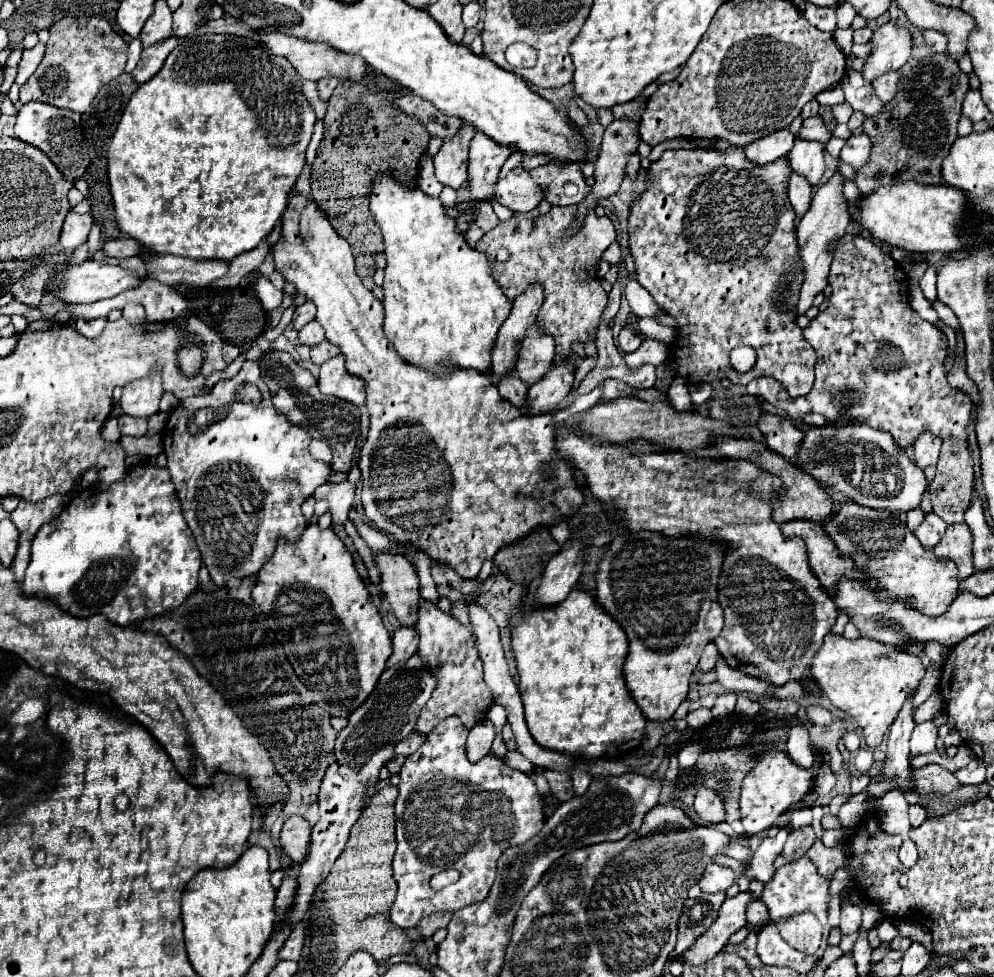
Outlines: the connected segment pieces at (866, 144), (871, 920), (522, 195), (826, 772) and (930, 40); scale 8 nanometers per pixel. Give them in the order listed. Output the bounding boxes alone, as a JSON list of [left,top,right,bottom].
[[840,134,870,170],[860,903,880,932],[496,168,544,212],[814,766,836,796],[924,30,946,52]]

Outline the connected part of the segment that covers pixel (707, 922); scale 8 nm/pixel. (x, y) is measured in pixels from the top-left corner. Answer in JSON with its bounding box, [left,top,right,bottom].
[676,892,726,952]

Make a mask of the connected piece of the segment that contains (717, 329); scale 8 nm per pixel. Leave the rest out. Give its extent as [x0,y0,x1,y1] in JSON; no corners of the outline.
[628,146,816,398]

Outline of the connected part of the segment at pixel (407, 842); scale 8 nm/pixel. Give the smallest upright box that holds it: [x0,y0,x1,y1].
[390,716,544,928]

